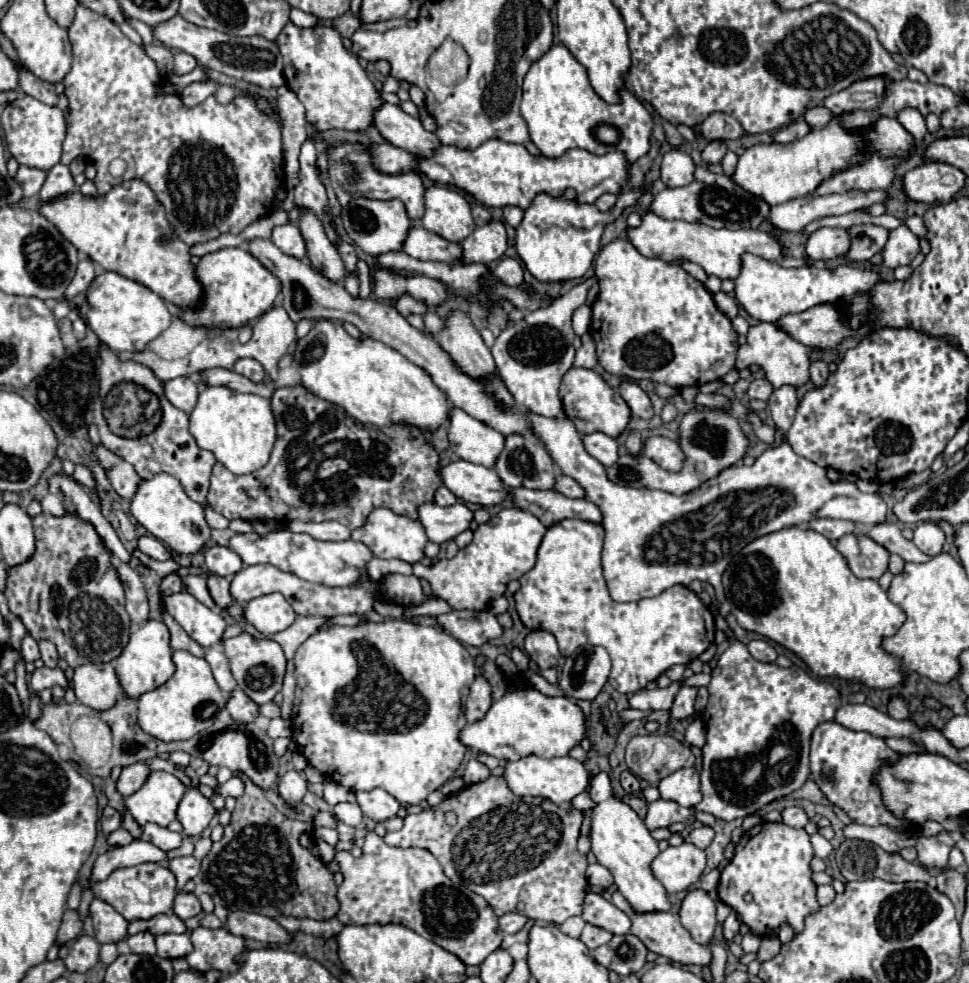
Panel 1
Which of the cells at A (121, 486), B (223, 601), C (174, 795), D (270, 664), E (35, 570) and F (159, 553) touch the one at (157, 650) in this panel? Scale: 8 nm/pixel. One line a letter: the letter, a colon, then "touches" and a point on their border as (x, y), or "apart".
A: apart
B: apart
C: apart
D: apart
E: touches (123, 647)
F: apart

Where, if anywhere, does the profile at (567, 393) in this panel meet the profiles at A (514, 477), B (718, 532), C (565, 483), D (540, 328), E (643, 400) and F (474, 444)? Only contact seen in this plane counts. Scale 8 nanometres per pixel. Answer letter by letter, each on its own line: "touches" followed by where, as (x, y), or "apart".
A: apart
B: touches (574, 424)
C: apart
D: touches (559, 389)
E: touches (625, 402)
F: apart

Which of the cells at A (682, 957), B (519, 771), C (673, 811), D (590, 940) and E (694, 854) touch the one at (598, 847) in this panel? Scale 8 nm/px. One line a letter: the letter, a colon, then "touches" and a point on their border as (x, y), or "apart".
A: touches (636, 911)
B: touches (589, 782)
C: touches (645, 825)
D: apart
E: touches (656, 877)

